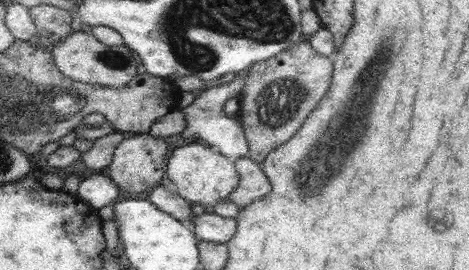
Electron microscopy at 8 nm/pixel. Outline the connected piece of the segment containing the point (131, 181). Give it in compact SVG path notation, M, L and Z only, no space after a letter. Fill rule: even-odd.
M150 132L135 134L131 138L124 138L116 147L111 164L108 166L108 176L116 182L121 190L130 193L143 193L149 191L162 181L166 173L166 157L168 145L164 139L152 136Z

